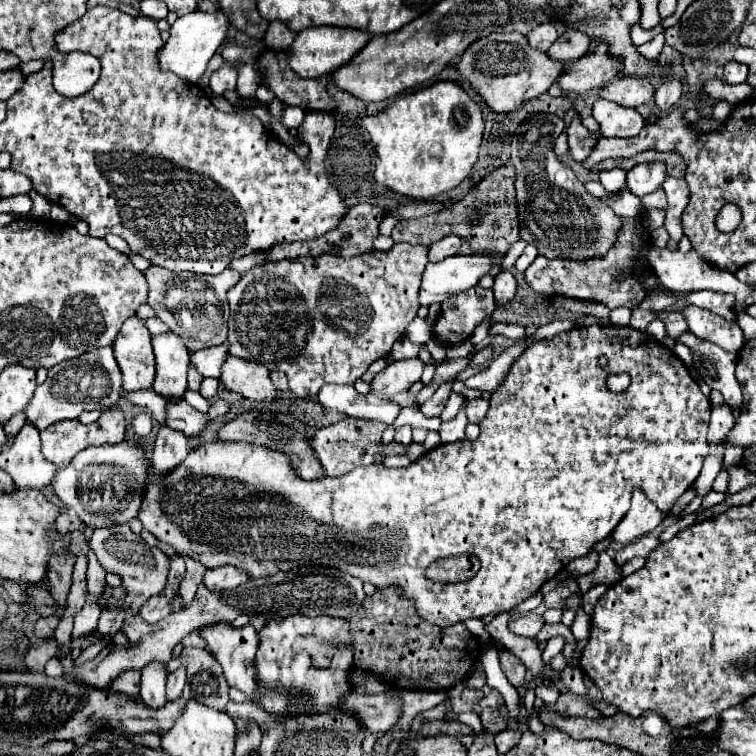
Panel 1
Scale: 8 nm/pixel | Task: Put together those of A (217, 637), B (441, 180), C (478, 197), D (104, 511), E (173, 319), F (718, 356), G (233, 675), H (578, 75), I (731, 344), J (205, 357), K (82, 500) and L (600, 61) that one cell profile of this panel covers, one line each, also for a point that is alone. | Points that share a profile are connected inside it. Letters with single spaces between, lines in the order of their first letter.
A G
B
C
D K
E
F
H L
I
J

